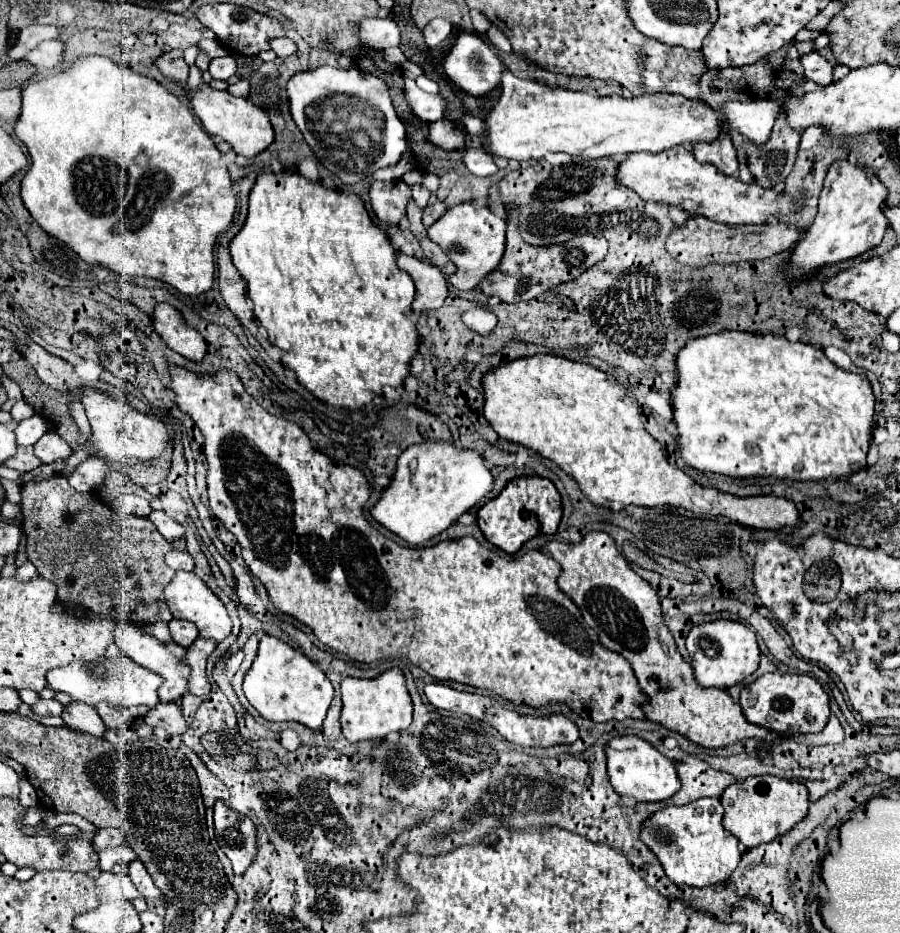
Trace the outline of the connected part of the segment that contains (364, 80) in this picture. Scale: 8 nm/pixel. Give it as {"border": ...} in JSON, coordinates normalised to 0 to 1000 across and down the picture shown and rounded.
{"border":[[[368,70],[352,72],[348,76],[332,76],[328,83],[319,87],[319,102],[321,102],[321,115],[323,125],[332,140],[337,143],[341,155],[348,160],[352,170],[361,181],[366,181],[370,188],[374,188],[381,196],[392,198],[410,188],[414,188],[419,181],[441,177],[446,166],[452,162],[452,149],[450,149],[450,136],[446,134],[446,128],[441,125],[430,91],[408,78],[401,78],[397,74],[377,74]]]}

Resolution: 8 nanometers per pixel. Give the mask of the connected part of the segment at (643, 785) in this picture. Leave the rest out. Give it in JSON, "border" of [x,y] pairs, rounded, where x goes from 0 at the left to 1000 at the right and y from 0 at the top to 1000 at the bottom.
{"border":[[[703,788],[683,790],[677,794],[672,807],[674,807],[674,826],[679,844],[688,852],[699,852],[706,854],[708,859],[739,859],[748,854],[757,844],[750,818],[710,790]]]}

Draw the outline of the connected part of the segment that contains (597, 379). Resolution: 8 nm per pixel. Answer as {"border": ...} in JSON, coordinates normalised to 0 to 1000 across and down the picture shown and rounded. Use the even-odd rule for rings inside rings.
{"border":[[[594,380],[566,387],[537,404],[539,417],[539,449],[548,456],[548,460],[561,473],[581,477],[586,481],[597,483],[601,490],[619,496],[632,511],[637,511],[650,533],[663,543],[674,543],[679,548],[694,546],[699,541],[706,543],[757,543],[774,552],[803,552],[810,558],[817,558],[837,567],[859,567],[866,569],[870,565],[888,563],[890,554],[881,537],[872,533],[819,533],[797,524],[786,524],[774,520],[766,509],[757,503],[743,498],[739,492],[734,477],[726,471],[710,445],[708,430],[694,430],[699,419],[690,415],[683,404],[641,387],[632,387],[619,380]]]}

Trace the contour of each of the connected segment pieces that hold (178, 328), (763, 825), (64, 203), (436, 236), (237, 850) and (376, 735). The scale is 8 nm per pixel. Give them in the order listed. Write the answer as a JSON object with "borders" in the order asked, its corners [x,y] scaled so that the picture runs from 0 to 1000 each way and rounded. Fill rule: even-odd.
{"borders":[[[[179,325],[172,329],[170,350],[188,374],[192,374],[194,378],[199,378],[217,389],[226,387],[226,383],[232,376],[228,363],[217,353],[208,350],[201,335],[194,333],[186,325]]],[[[859,831],[830,833],[806,846],[801,861],[806,865],[803,886],[812,891],[830,910],[859,901],[877,893],[899,869],[897,844],[888,837],[874,837]]],[[[97,59],[97,61],[88,61],[86,68],[77,76],[57,80],[52,85],[34,87],[26,95],[26,117],[23,117],[23,123],[17,134],[17,145],[28,153],[30,162],[34,166],[34,181],[26,190],[23,211],[26,211],[28,222],[32,224],[34,233],[43,239],[43,243],[48,248],[63,254],[72,263],[77,263],[94,282],[114,284],[119,288],[130,290],[134,297],[168,297],[168,299],[181,301],[181,303],[199,310],[199,314],[210,316],[210,318],[219,318],[237,308],[239,256],[259,237],[263,213],[257,207],[259,196],[257,196],[252,177],[246,170],[246,164],[241,162],[232,143],[221,134],[221,130],[212,121],[212,117],[203,108],[199,108],[199,104],[188,100],[172,85],[159,83],[143,72],[134,72],[128,65],[123,65],[121,61]],[[157,164],[163,166],[163,177],[150,175],[150,168]]],[[[521,218],[506,220],[494,226],[494,230],[477,245],[479,258],[483,258],[499,278],[508,284],[508,293],[501,295],[501,308],[508,312],[523,312],[530,303],[546,293],[561,269],[561,237],[546,228],[543,222],[528,224]]],[[[241,859],[239,865],[239,897],[248,914],[254,919],[261,938],[270,938],[286,914],[286,891],[274,874],[268,874]]],[[[437,715],[428,721],[423,721],[417,728],[394,728],[383,726],[379,730],[379,781],[388,796],[406,794],[406,792],[428,792],[432,786],[450,783],[457,777],[457,747],[450,734],[448,719]]]]}

